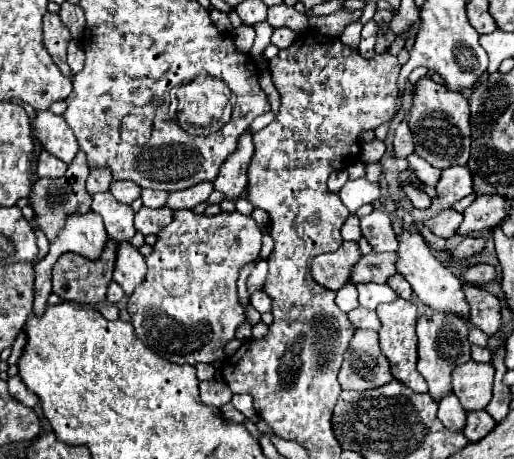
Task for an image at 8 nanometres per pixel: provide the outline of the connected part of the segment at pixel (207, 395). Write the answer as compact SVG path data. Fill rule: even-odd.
M223 380L199 382L199 390L201 390L201 400L207 406L215 406L215 408L221 408L227 402L231 402L231 396L233 396L233 392L229 390L229 386Z

